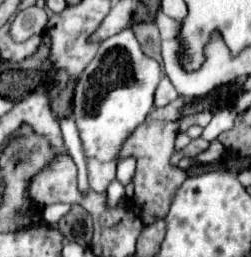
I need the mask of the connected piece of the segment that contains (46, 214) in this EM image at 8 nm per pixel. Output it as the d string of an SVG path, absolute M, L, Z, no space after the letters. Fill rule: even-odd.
M53 204L53 206L45 206L45 208L41 210L41 216L45 218L45 222L49 222L51 226L55 226L55 224L59 222L59 218L61 218L63 214L67 214L69 208L71 208L69 204Z

